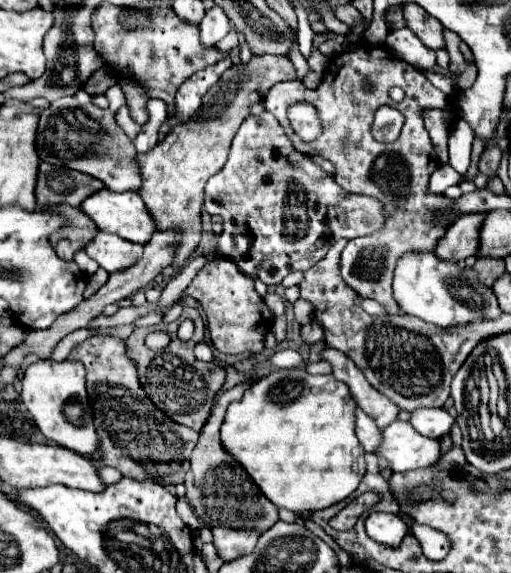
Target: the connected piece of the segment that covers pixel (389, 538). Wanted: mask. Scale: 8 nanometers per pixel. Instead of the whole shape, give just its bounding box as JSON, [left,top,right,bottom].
[366,513,408,547]

